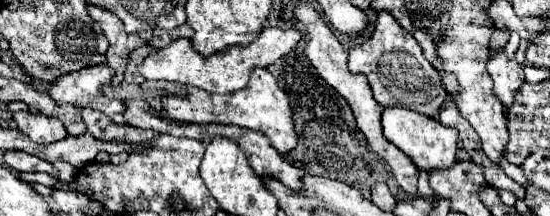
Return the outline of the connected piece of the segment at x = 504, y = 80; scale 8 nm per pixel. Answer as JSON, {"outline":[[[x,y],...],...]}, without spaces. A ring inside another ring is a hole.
{"outline":[[[510,32],[507,46],[497,56],[489,58],[489,62],[487,62],[487,70],[493,78],[493,90],[505,108],[513,106],[513,98],[515,98],[519,86],[525,82],[523,68],[521,68],[521,64],[517,64],[515,54],[513,54],[520,40],[517,32]]]}

